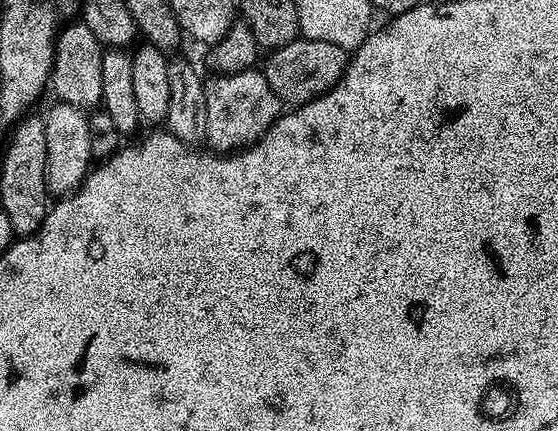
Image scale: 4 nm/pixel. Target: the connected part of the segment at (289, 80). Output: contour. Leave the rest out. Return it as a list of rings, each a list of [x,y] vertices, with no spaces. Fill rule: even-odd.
[[[299,37],[283,47],[277,47],[265,56],[264,74],[272,93],[282,99],[286,105],[301,105],[328,93],[346,72],[348,52],[332,41],[316,41]]]

